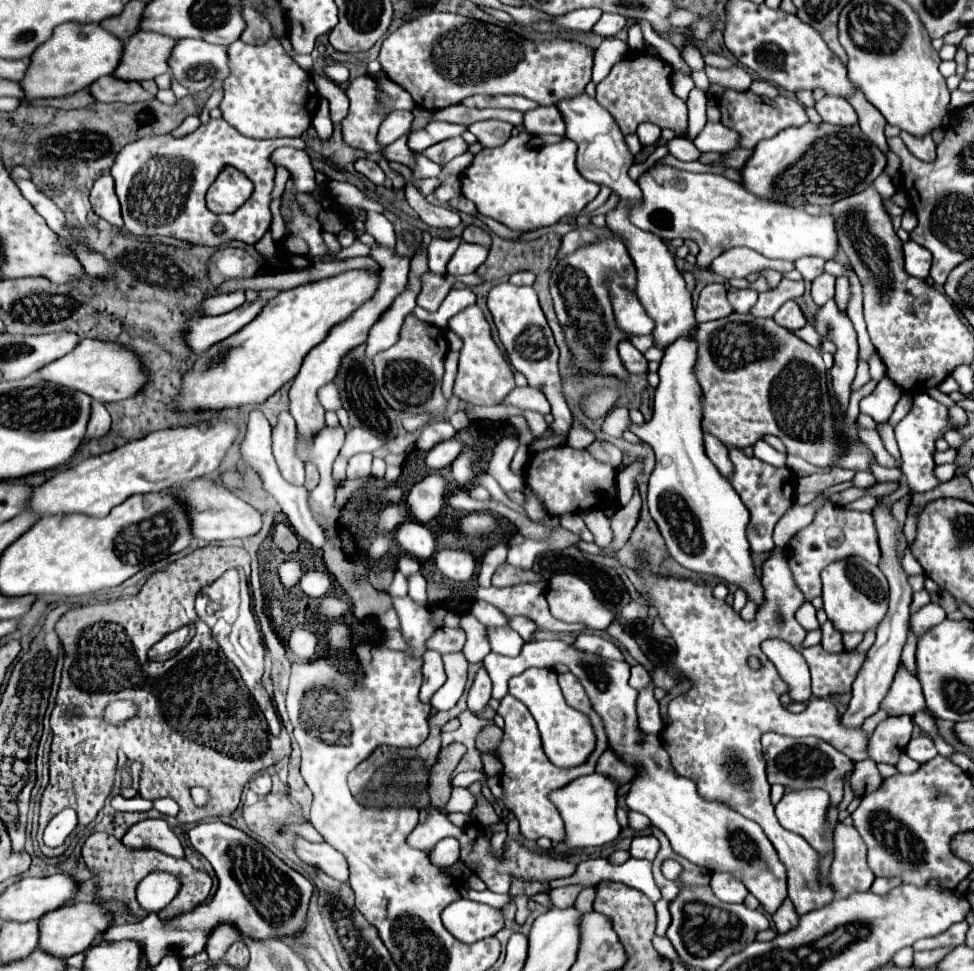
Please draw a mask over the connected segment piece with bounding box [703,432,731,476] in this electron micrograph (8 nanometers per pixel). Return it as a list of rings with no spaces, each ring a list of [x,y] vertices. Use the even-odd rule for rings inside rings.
[[[703,432],[703,446],[705,446],[705,454],[707,458],[717,466],[717,470],[723,476],[731,474],[731,462],[727,458],[727,446],[723,442],[719,442],[713,434]]]

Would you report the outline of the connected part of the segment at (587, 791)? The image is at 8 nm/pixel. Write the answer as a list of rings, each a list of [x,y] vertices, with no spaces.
[[[589,774],[575,778],[563,788],[549,794],[549,800],[557,806],[565,824],[565,846],[567,848],[589,848],[613,842],[619,836],[619,822],[615,818],[617,810],[617,784],[603,774]]]

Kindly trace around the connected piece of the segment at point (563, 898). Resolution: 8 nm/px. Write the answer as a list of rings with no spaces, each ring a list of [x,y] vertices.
[[[565,886],[565,888],[553,888],[549,890],[549,898],[551,898],[551,904],[553,908],[569,908],[573,906],[577,894],[581,892],[581,886]]]

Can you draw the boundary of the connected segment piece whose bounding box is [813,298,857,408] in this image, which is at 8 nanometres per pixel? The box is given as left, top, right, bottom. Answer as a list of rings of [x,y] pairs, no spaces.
[[[827,300],[825,306],[821,306],[815,314],[813,328],[829,342],[837,346],[837,352],[833,354],[833,368],[831,368],[831,384],[835,398],[843,408],[849,404],[851,396],[851,382],[855,378],[857,370],[857,334],[847,318],[845,312],[841,312],[835,304],[835,300]]]

